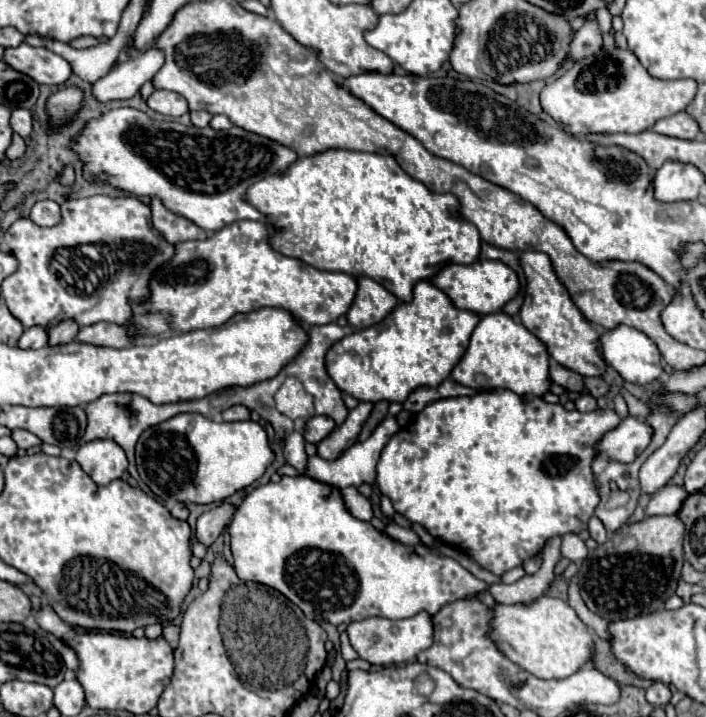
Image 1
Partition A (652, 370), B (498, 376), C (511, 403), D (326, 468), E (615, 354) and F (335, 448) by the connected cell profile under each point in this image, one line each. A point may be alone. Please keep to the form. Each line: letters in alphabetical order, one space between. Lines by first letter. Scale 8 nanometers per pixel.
A E
B
C
D
F

